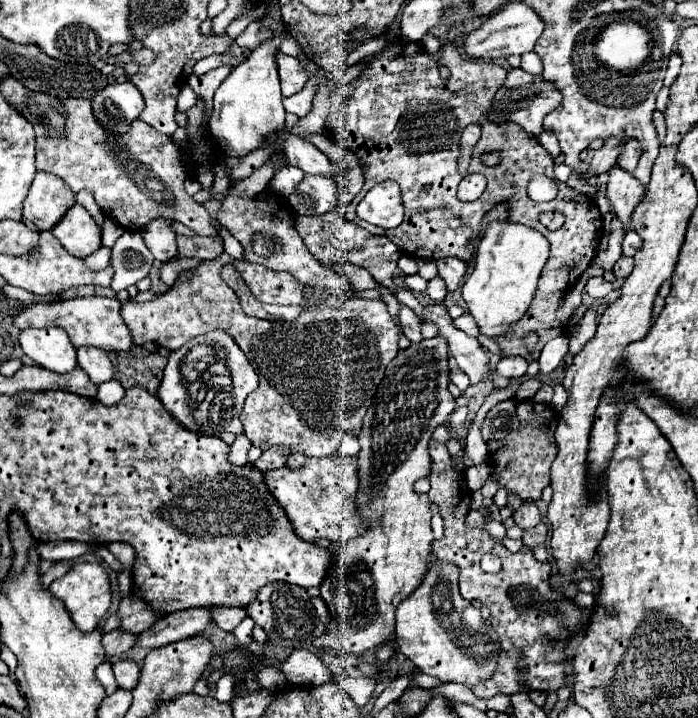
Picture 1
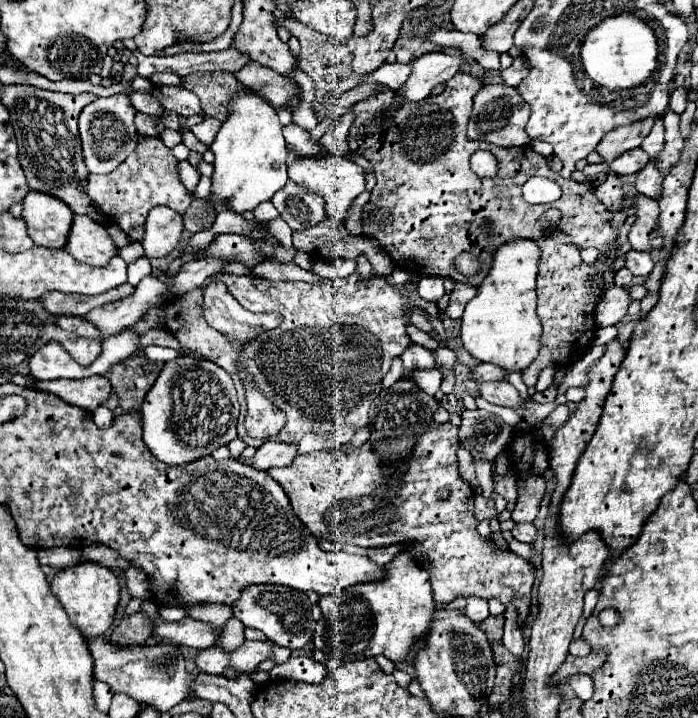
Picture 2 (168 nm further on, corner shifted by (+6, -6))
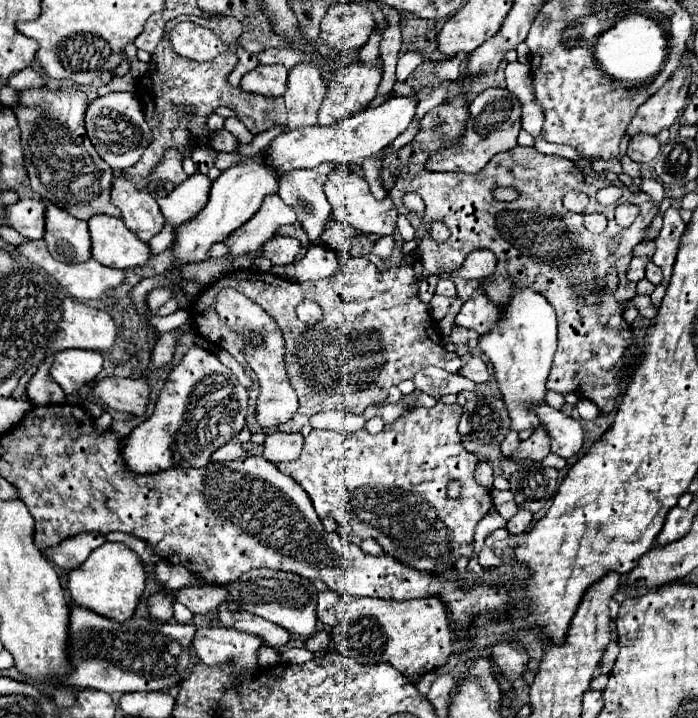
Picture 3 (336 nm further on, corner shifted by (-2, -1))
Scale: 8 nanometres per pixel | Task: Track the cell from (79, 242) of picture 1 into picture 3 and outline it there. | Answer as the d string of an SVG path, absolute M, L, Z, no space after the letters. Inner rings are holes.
M95 214L89 220L91 234L91 256L103 266L111 268L135 268L143 266L151 252L121 218L111 218L107 214Z

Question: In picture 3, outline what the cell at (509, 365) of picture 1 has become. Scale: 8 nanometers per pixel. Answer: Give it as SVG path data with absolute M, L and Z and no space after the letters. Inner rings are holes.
M473 356L461 370L459 374L463 374L465 378L473 380L473 382L487 382L489 380L489 368L487 364L479 358L479 356Z

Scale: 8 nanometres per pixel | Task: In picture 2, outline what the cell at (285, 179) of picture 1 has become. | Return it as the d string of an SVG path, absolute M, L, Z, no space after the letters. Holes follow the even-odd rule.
M239 93L231 99L231 115L227 117L227 121L221 125L211 151L215 155L215 171L213 171L213 185L211 185L211 193L205 199L205 209L215 209L219 203L227 203L227 209L233 213L243 215L245 211L253 211L259 203L269 201L285 183L287 183L287 145L283 141L281 135L281 125L277 119L275 109L259 95L255 93Z

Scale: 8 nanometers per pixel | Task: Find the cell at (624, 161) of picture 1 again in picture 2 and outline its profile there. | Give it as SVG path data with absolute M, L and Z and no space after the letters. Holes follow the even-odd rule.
M633 149L633 151L627 151L623 153L621 157L617 157L613 163L611 163L611 169L625 177L625 175L635 175L639 173L649 161L649 155L643 151L643 149Z

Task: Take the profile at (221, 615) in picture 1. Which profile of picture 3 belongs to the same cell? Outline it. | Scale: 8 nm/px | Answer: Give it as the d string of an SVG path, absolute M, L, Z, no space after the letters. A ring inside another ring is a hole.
M187 586L175 594L175 600L185 604L193 614L209 614L215 612L227 596L229 592L223 586Z

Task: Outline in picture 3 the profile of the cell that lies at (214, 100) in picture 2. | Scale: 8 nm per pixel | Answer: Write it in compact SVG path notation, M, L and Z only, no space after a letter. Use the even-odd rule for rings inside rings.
M223 16L223 18L197 18L195 22L199 22L201 26L209 28L221 42L225 42L225 46L229 46L227 52L215 56L209 62L195 62L189 58L179 56L171 42L169 42L169 30L179 22L179 18L171 20L165 26L165 36L163 36L157 50L151 56L149 62L149 72L145 74L145 78L141 80L137 94L141 98L143 104L143 112L147 116L147 124L151 128L151 144L147 146L147 152L143 152L143 156L139 158L139 162L131 168L127 168L123 174L129 176L135 184L143 186L151 174L151 168L161 160L163 152L171 146L175 146L179 152L183 152L187 146L195 146L195 140L199 136L207 134L206 122L209 114L213 110L217 110L219 106L229 106L239 120L243 120L243 124L253 132L265 132L277 124L285 124L287 122L287 110L283 104L283 98L267 98L267 96L259 96L253 92L243 90L241 86L233 86L227 82L231 70L237 64L237 40L241 36L241 24L235 18ZM177 104L191 104L195 108L195 112L191 114L183 114L177 110ZM267 104L269 104L269 112L267 112Z

